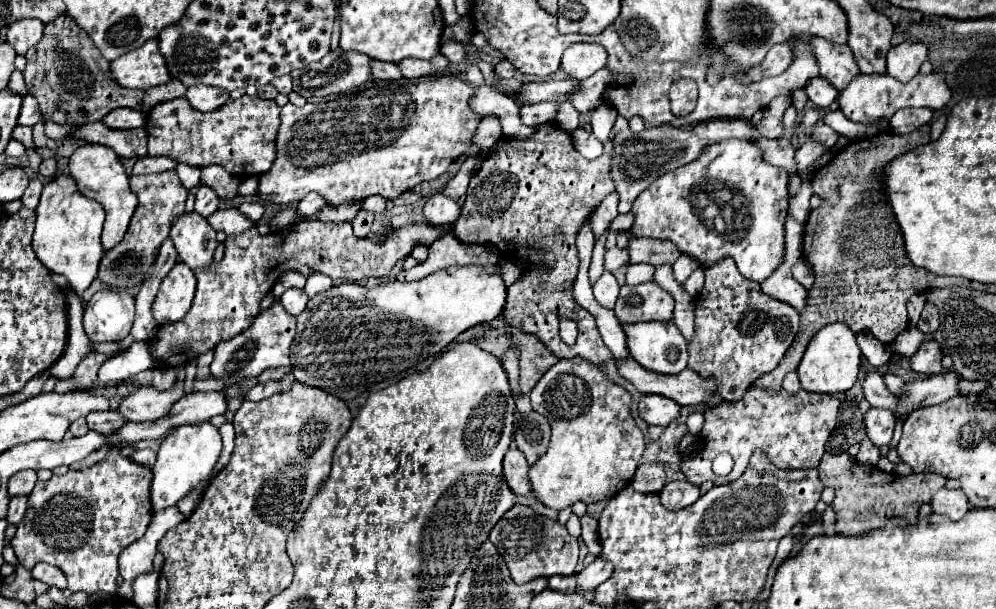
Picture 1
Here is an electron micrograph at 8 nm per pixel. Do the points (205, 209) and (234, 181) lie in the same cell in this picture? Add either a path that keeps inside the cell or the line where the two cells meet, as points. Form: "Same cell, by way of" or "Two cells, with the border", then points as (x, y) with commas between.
Two cells, with the border (201, 185), (212, 187), (212, 190), (216, 192), (218, 198), (221, 199)

